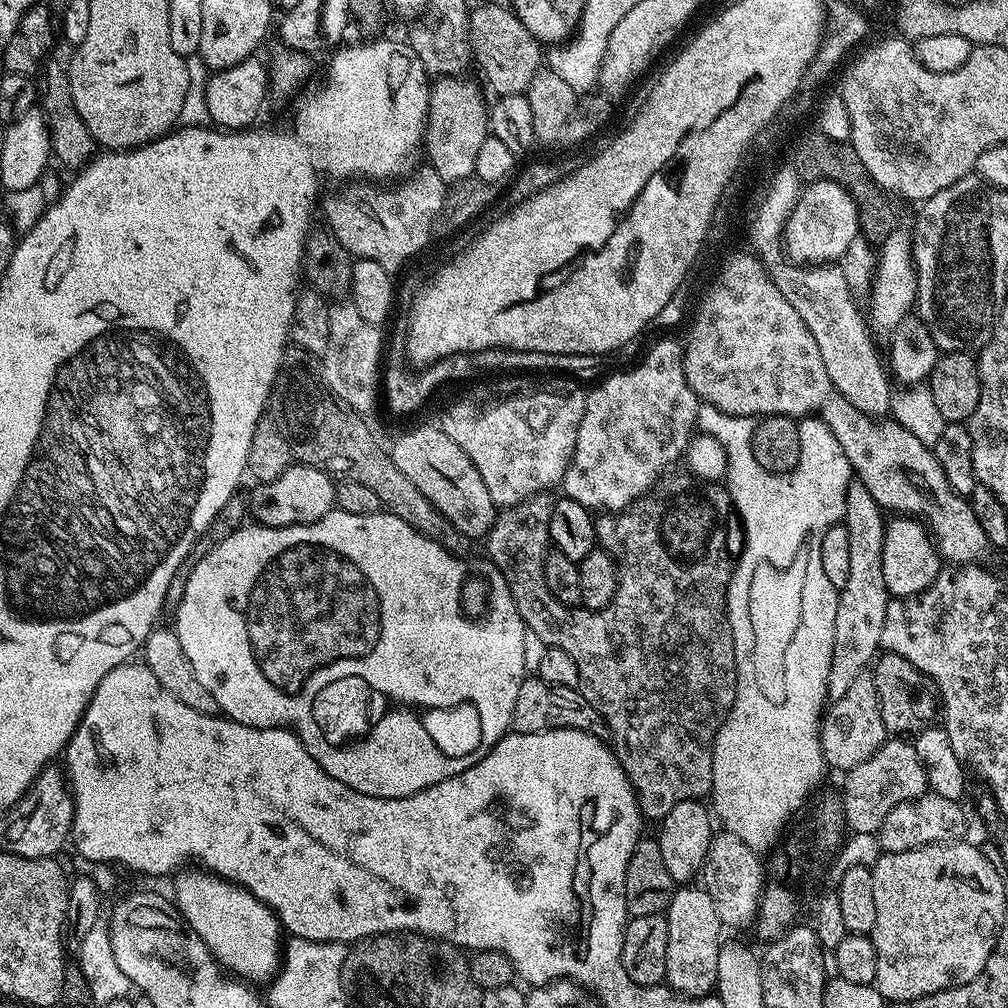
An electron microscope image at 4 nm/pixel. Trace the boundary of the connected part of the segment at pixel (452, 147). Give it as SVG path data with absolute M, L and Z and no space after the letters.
M463 75L442 76L431 85L428 94L428 122L426 125L427 163L451 186L462 179L475 177L474 162L478 159L478 146L490 134L488 126L489 101L472 80Z

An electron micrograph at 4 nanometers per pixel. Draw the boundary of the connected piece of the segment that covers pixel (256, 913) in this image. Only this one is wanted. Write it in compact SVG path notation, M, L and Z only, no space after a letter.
M207 870L188 871L175 877L174 904L185 924L206 942L221 968L256 986L263 980L263 984L271 981L282 963L282 929L278 917L239 884Z

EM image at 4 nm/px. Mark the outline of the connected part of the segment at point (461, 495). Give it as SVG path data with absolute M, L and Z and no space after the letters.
M435 423L424 424L404 432L390 444L390 455L394 466L430 498L430 502L469 541L487 537L498 518L498 509L478 474L478 466L466 458L462 446L453 442Z

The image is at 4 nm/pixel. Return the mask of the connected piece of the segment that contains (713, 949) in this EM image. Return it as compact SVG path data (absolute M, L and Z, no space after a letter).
M680 886L673 891L667 906L668 941L666 942L667 987L685 998L707 996L715 989L718 978L718 954L722 937L722 925L718 910L714 910L714 898L703 886Z

